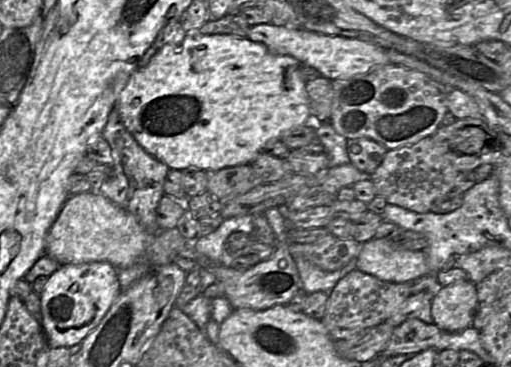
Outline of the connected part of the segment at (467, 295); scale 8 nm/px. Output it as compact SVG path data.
M474 283L441 286L431 301L433 323L443 331L460 332L471 326L478 307Z

